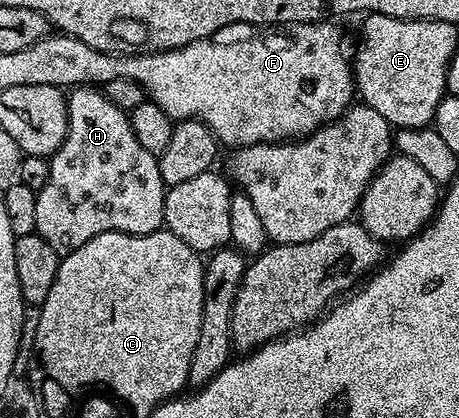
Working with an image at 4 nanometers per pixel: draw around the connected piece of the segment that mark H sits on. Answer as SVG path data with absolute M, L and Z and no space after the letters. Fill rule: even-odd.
M95 86L70 89L65 142L49 158L47 181L35 197L35 231L60 254L85 246L97 234L124 232L144 236L164 227L165 185L159 161L137 142L130 115L113 106Z

